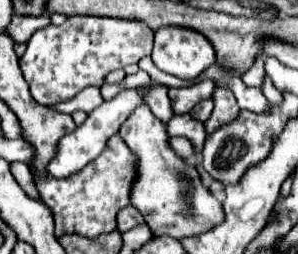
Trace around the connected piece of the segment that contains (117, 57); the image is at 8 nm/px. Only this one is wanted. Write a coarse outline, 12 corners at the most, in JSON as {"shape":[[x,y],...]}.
{"shape":[[69,16],[19,58],[41,106],[153,50],[141,20]]}

